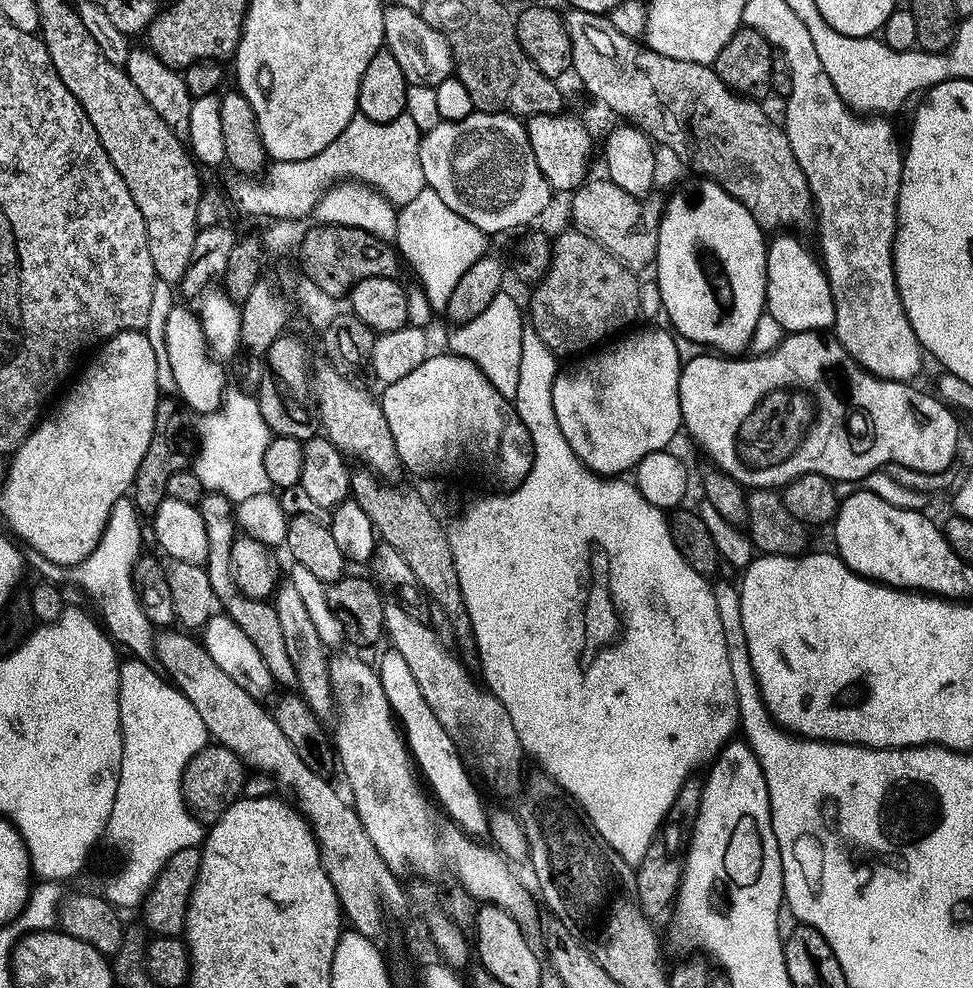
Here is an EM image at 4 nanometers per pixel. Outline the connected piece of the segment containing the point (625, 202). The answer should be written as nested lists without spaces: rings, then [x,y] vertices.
[[[607,178],[601,180],[589,179],[580,185],[575,192],[571,193],[572,216],[576,219],[575,227],[584,232],[587,236],[592,236],[598,240],[601,246],[611,252],[621,264],[627,264],[633,270],[641,270],[653,263],[656,259],[656,247],[658,246],[658,230],[660,229],[660,214],[662,211],[661,201],[652,200],[653,198],[637,198],[626,194],[614,182]]]

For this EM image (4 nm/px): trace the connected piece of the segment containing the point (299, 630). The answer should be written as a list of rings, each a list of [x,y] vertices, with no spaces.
[[[289,582],[281,583],[274,593],[274,603],[278,623],[282,626],[282,638],[286,638],[286,650],[292,655],[292,661],[296,667],[298,694],[308,703],[316,717],[326,718],[328,715],[331,717],[334,712],[334,701],[328,673],[330,660],[327,655],[324,657],[326,647],[319,640],[317,631],[314,630],[314,624],[306,612],[305,603],[302,602],[297,587]]]

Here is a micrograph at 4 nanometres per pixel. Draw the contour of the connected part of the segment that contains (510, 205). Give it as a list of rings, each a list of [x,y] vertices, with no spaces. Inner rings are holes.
[[[473,111],[471,116],[467,116],[461,120],[445,120],[434,126],[429,132],[423,133],[420,142],[420,154],[427,187],[433,188],[435,193],[438,194],[438,197],[442,198],[442,202],[446,202],[446,206],[450,206],[450,209],[454,210],[455,214],[466,218],[467,222],[473,223],[478,230],[485,234],[508,232],[511,228],[520,228],[523,224],[530,223],[535,216],[542,215],[544,207],[554,199],[552,187],[546,182],[542,170],[538,170],[538,162],[534,162],[534,150],[530,150],[530,138],[528,137],[528,129],[525,121],[519,116],[513,116],[511,112]]]

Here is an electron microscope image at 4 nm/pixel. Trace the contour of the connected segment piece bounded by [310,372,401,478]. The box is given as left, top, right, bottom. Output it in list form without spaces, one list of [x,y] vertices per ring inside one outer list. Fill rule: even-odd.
[[[320,372],[317,376],[315,373],[310,384],[314,389],[314,412],[315,415],[316,412],[320,415],[318,424],[329,442],[345,457],[353,456],[354,459],[361,460],[364,463],[361,465],[367,466],[381,477],[395,477],[392,475],[396,468],[401,467],[401,463],[379,403],[375,399],[371,400],[358,385],[351,384],[346,377],[339,376],[336,372]]]

